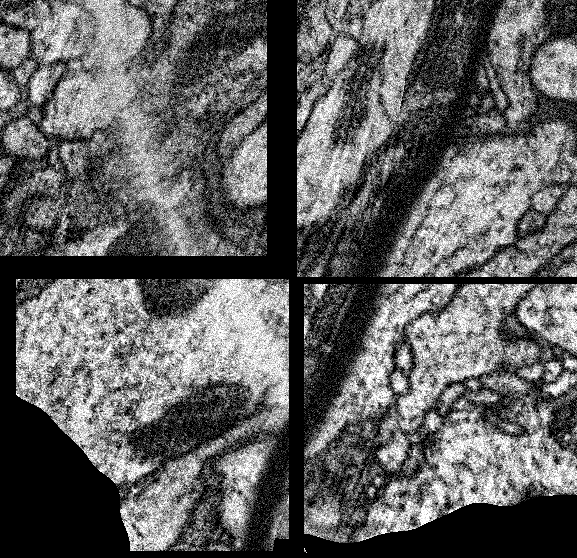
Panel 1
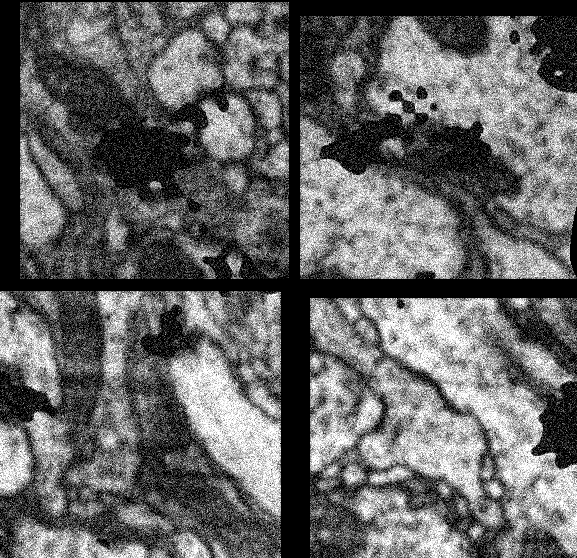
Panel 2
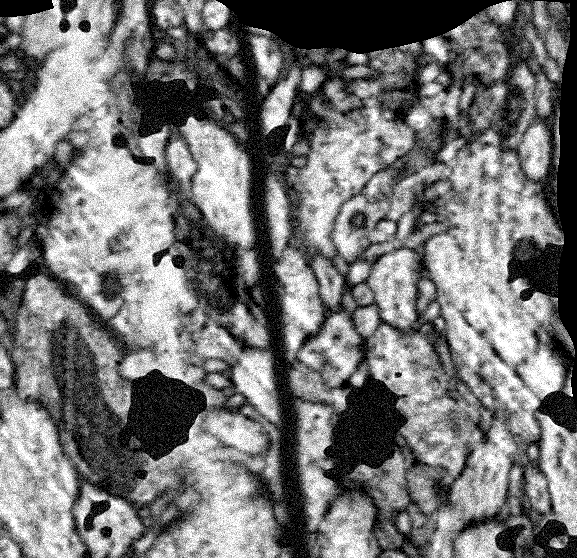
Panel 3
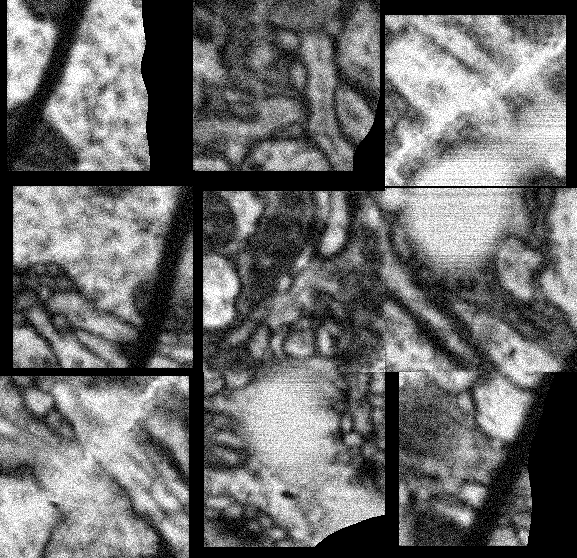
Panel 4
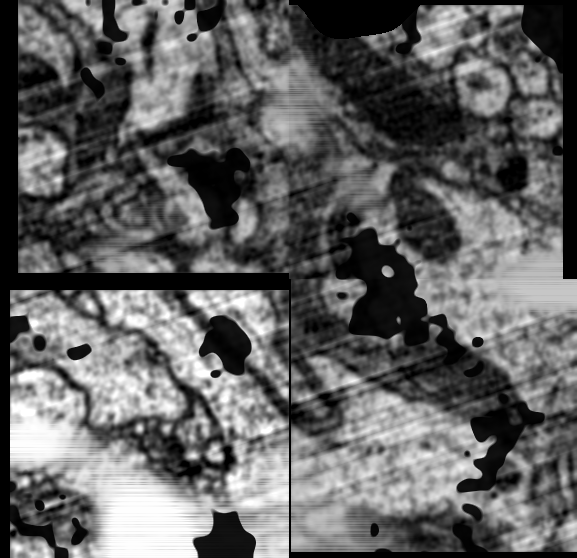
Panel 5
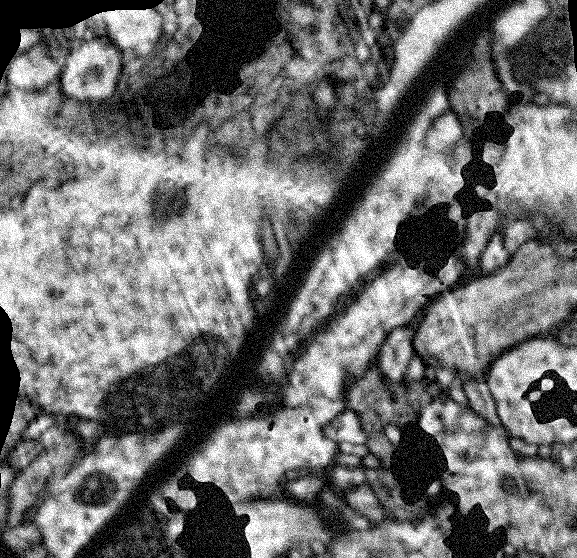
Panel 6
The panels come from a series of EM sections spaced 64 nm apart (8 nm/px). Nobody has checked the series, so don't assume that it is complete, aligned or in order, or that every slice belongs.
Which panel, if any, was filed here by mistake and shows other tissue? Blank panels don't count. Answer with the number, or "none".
3

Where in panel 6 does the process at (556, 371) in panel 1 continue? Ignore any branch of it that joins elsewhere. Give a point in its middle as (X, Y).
(480, 398)

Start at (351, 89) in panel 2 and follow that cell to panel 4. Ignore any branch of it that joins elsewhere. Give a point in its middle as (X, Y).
(514, 261)

